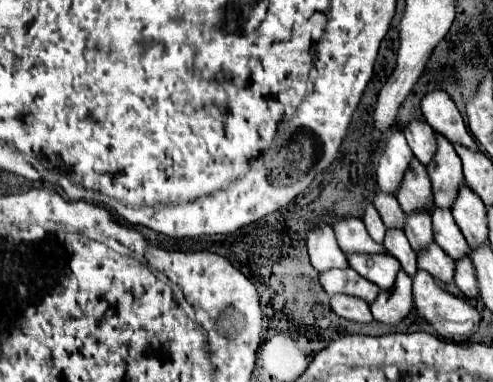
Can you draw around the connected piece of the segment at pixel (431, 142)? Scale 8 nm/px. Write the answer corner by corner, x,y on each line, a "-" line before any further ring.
413,120
405,130
403,130
405,138
407,138
407,144
409,148
413,150
415,158
427,166
435,152
437,152
437,138
435,138
435,132
427,126
427,122
423,120

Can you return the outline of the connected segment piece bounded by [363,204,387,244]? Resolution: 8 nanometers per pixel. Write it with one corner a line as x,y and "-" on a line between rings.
367,204
367,210
365,210
365,216
363,216
363,222
365,222
365,226
367,226
367,232
369,232
369,236
375,240
375,242
383,242
383,238
385,238
385,232
387,232
387,228
385,228
385,224
383,224
383,220
379,218
379,212
375,210
375,206
373,204

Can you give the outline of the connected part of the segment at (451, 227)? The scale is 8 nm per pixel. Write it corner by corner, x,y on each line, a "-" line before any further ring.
435,208
433,212
433,232
435,232
435,242
453,258
465,258
471,254
471,248
467,246
459,226
455,224
453,216
449,210

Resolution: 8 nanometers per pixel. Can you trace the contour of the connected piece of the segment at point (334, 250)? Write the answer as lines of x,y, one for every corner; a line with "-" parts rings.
327,224
315,226
307,234
307,250
311,264
317,272
325,272
331,268
347,268
347,256
339,250
333,228

